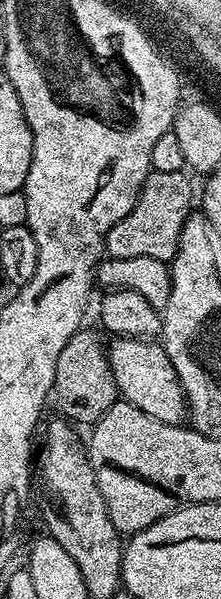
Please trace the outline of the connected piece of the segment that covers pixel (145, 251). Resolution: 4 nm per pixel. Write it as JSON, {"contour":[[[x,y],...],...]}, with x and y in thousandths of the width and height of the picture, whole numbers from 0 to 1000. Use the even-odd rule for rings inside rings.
{"contour":[[[842,287],[670,289],[602,352],[584,352],[584,359],[566,359],[566,366],[548,366],[548,372],[493,386],[475,404],[480,427],[529,432],[710,432],[769,439],[801,426],[819,386],[873,354],[860,299]]]}

